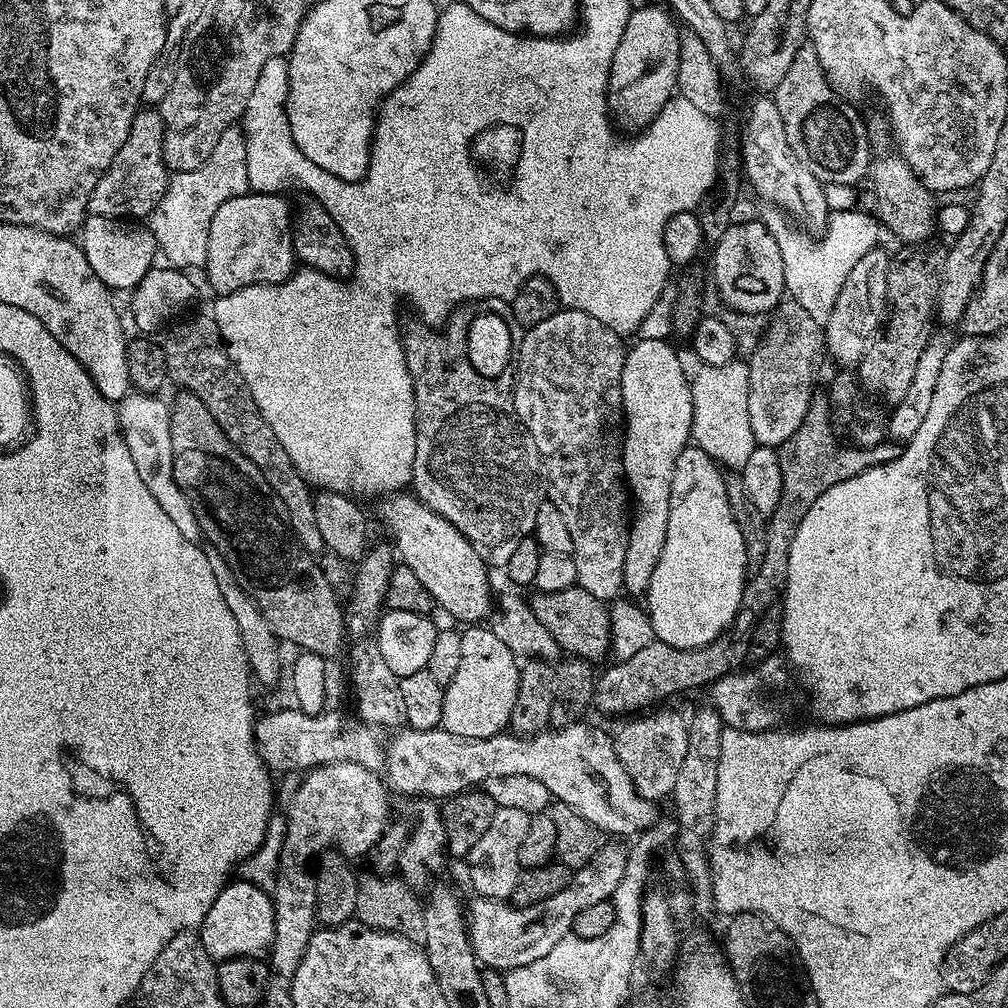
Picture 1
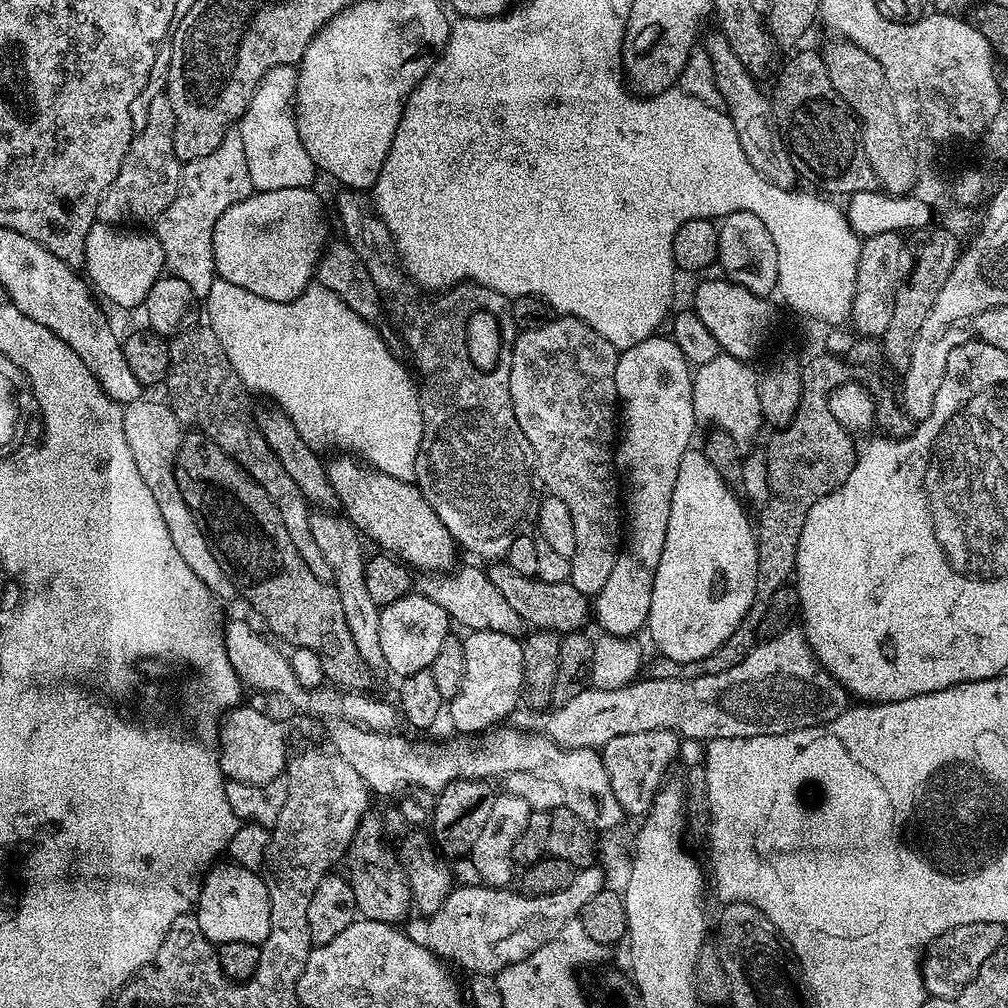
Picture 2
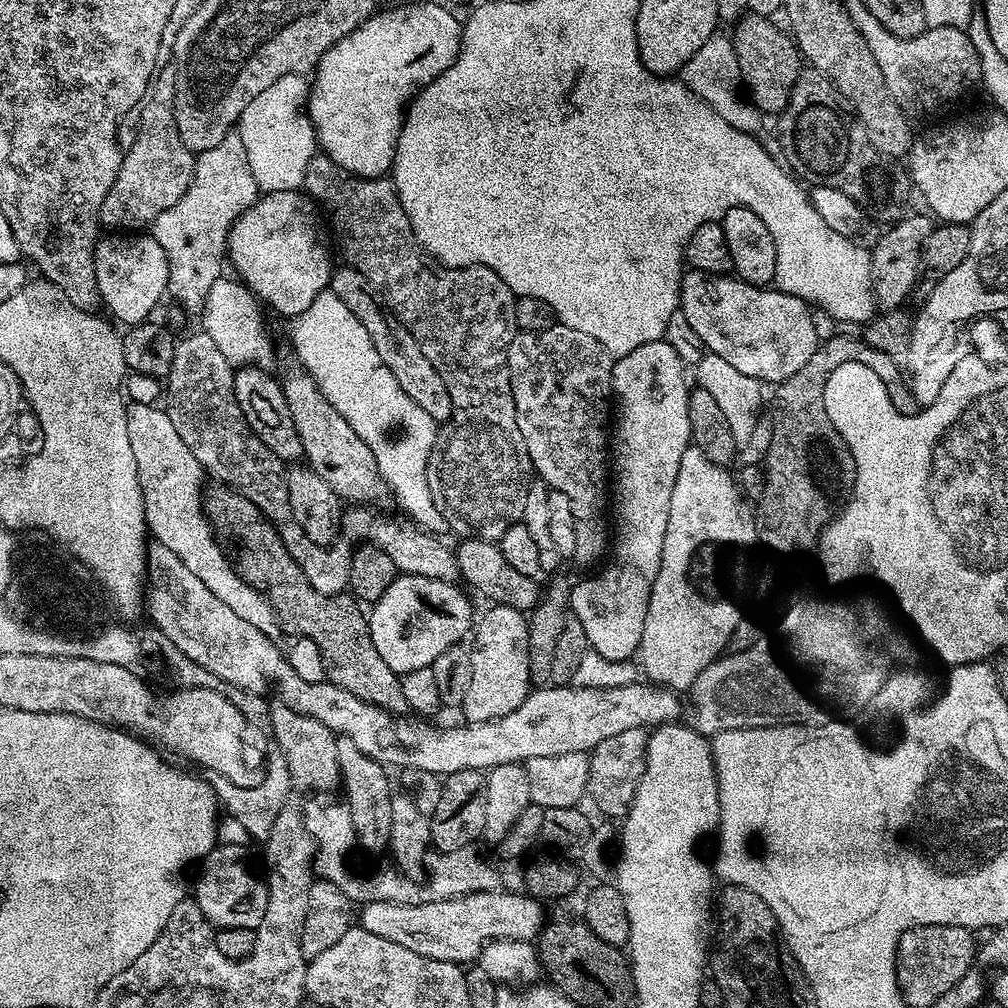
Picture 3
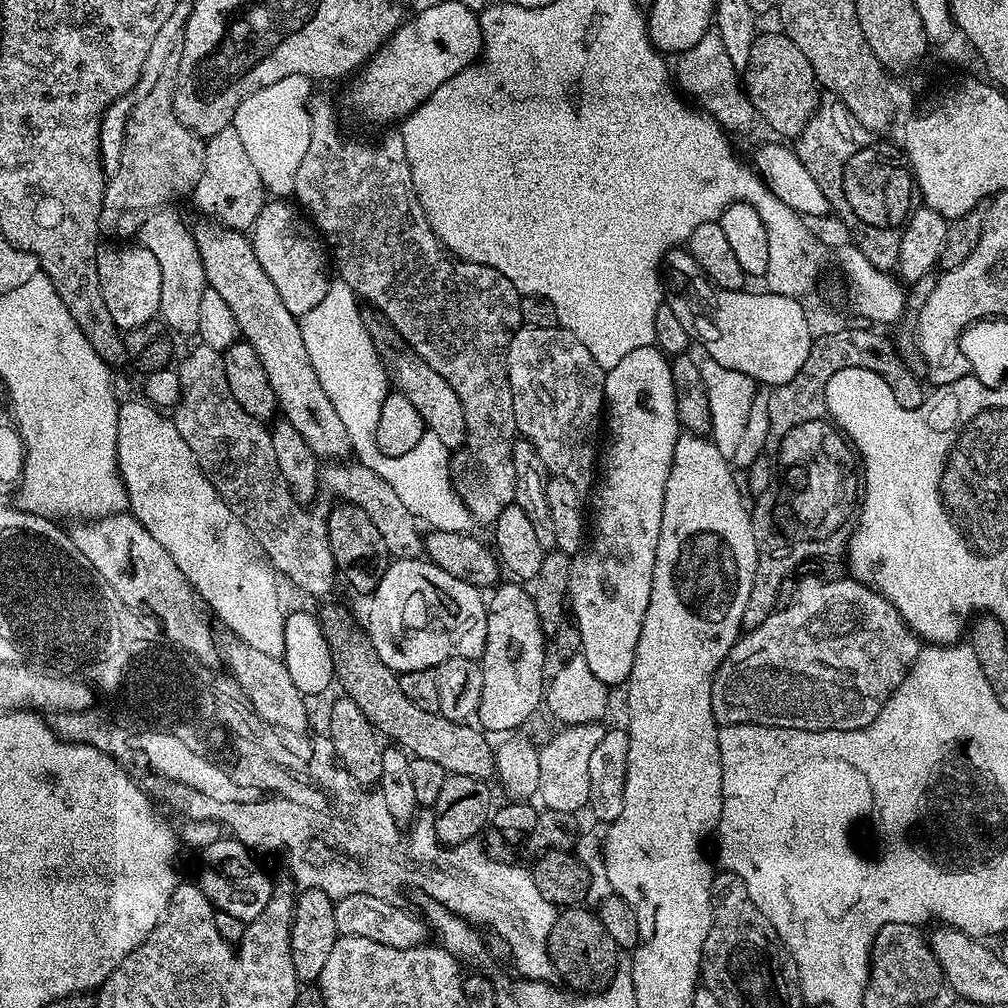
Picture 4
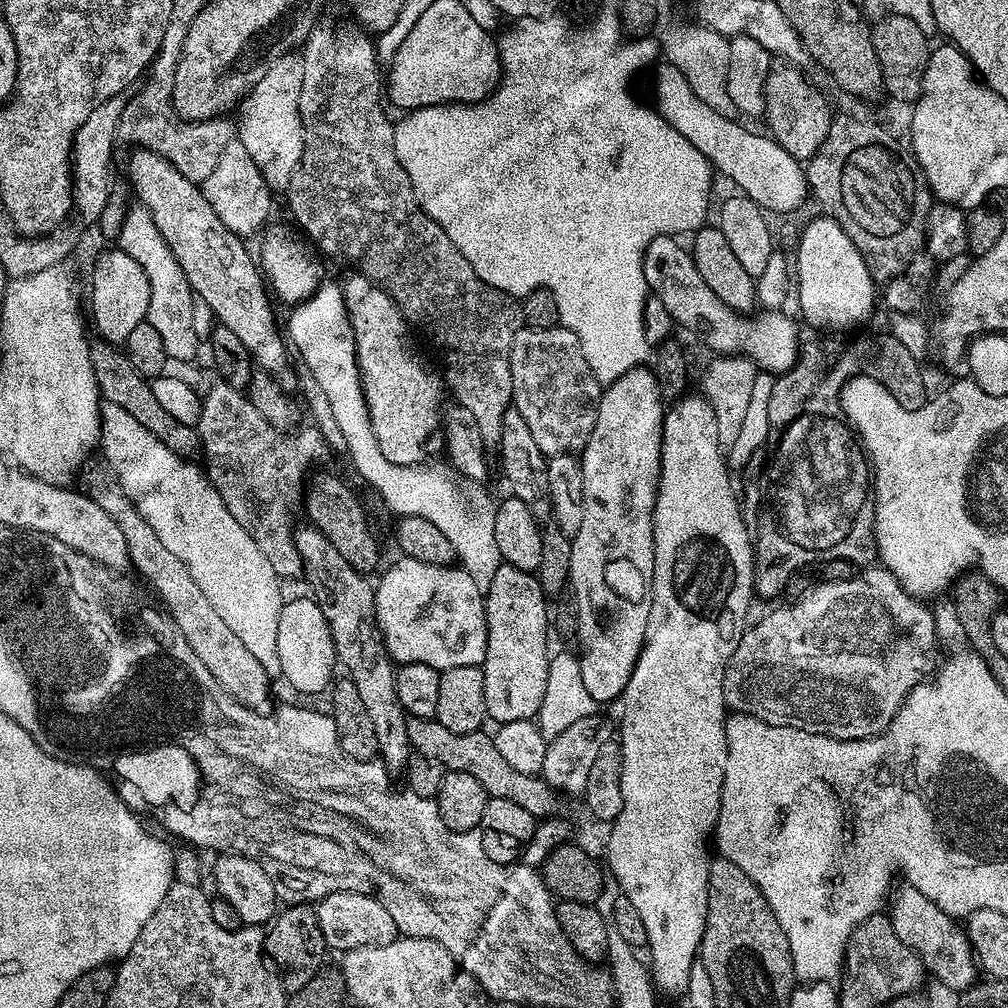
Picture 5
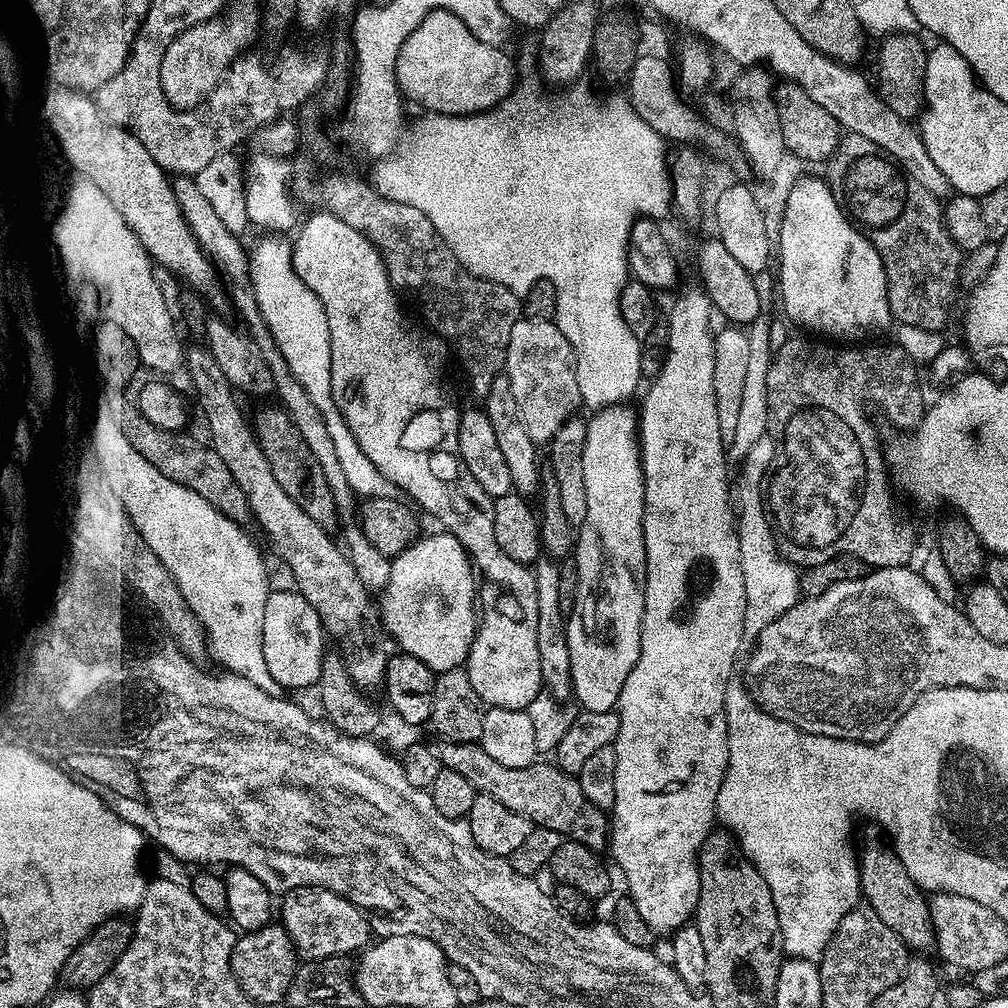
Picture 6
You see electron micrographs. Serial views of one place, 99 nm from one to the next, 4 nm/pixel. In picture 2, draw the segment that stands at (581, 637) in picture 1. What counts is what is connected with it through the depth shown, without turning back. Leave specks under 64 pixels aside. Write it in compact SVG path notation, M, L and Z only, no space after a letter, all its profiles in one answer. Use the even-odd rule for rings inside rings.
M496 562L493 568L487 569L488 580L498 586L502 598L514 609L514 614L529 629L543 630L563 634L565 632L579 632L590 620L590 600L578 590L574 590L571 582L542 582L531 576L518 574L507 562Z

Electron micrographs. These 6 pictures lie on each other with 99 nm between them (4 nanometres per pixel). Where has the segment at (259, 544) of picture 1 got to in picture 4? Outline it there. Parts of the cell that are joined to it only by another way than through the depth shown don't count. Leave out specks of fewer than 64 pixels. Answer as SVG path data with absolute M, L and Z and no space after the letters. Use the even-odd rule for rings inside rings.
M324 608L318 612L318 619L332 651L335 683L344 687L343 695L349 696L358 706L358 710L366 714L377 733L385 737L388 735L392 739L389 741L403 748L409 757L438 762L438 766L442 766L445 773L479 780L493 779L496 753L493 745L488 745L489 737L479 727L468 722L459 724L439 712L421 710L414 706L414 702L408 701L406 694L402 694L399 675L391 672L382 662L382 658L378 658L367 631L360 630L360 633L356 633L346 609Z

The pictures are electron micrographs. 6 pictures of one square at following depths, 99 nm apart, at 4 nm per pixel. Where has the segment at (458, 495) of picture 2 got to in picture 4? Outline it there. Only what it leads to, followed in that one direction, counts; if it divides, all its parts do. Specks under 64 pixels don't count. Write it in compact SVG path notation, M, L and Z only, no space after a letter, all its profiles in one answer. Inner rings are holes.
M318 100L310 108L310 147L298 165L298 174L294 174L295 203L307 213L322 237L335 275L343 280L345 289L357 292L361 301L368 300L364 302L370 302L387 318L404 343L454 386L454 394L458 394L466 414L468 431L464 447L454 456L456 493L477 525L495 525L498 514L516 502L514 442L518 433L508 385L508 347L522 326L520 292L498 270L453 256L436 237L416 197L406 146L399 131L388 130L392 132L377 144L355 144L340 136L335 110L326 101Z

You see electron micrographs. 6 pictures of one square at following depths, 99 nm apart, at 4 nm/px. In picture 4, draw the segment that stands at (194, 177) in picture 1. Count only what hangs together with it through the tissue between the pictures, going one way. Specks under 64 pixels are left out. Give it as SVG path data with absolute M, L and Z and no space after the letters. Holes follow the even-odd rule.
M231 127L207 137L204 153L206 166L202 170L202 178L198 178L198 186L192 191L191 203L196 203L205 217L226 222L227 227L235 232L251 229L264 208L266 193L262 178L258 178L258 170L250 163L246 149L238 139L238 130ZM172 210L154 212L146 218L138 233L138 244L150 250L161 267L162 286L159 315L173 333L195 337L200 331L198 318L202 311L202 294L208 279L202 266L202 258L196 249L196 242L189 225L180 221Z

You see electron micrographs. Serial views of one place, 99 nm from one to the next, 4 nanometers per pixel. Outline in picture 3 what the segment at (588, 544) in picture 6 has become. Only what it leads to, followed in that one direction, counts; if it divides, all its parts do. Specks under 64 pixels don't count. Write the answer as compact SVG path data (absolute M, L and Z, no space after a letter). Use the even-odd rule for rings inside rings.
M664 339L646 342L630 350L630 354L619 357L612 365L614 427L610 432L610 472L615 480L614 535L610 540L610 559L599 569L601 572L597 576L572 584L570 601L571 615L582 622L589 649L597 651L604 659L631 661L640 650L642 626L646 626L646 610L654 578L658 578L662 562L666 522L670 522L670 494L674 494L674 482L678 482L678 465L682 463L682 454L686 454L692 444L690 420L687 417L690 385L684 377L684 371L684 360L678 358L674 346Z

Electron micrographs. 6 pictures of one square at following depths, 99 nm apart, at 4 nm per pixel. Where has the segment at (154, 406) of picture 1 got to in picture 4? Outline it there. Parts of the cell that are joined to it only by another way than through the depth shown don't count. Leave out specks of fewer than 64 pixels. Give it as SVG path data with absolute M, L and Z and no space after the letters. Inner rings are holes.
M143 398L137 400L124 400L121 403L118 414L118 442L116 449L118 450L120 476L123 478L124 485L127 490L127 498L129 511L136 520L142 522L146 530L157 539L158 544L166 547L166 550L175 559L175 565L182 570L183 576L192 584L193 591L197 597L218 616L219 620L230 630L237 639L240 639L248 646L253 646L254 650L259 650L262 654L270 657L282 658L285 652L285 611L280 608L280 596L276 586L276 574L272 566L260 551L260 546L256 539L246 530L244 523L240 522L235 515L229 510L229 507L222 501L221 495L214 489L212 483L206 478L205 472L198 466L197 459L194 458L193 451L190 446L186 445L186 440L178 434L175 423L168 419L158 408L149 404Z

